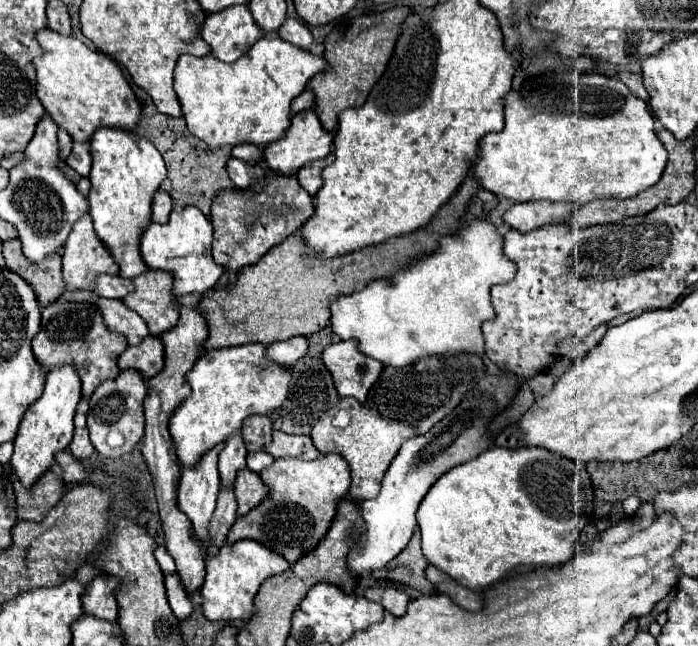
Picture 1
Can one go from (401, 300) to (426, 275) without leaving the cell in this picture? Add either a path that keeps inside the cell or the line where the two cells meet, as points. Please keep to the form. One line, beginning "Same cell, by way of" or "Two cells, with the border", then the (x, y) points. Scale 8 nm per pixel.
Same cell, by way of (412, 285)

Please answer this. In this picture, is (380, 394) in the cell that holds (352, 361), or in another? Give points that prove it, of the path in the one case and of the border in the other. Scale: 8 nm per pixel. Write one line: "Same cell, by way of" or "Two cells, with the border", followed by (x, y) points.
Two cells, with the border (341, 399), (352, 397), (359, 403), (366, 403), (372, 386), (378, 381), (385, 367)

